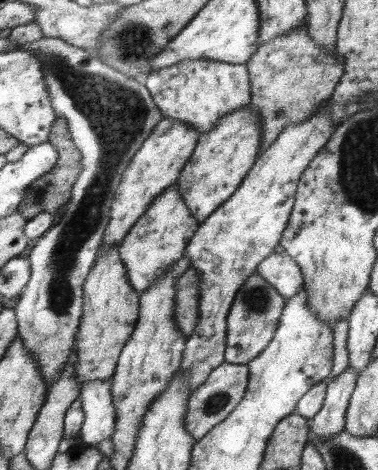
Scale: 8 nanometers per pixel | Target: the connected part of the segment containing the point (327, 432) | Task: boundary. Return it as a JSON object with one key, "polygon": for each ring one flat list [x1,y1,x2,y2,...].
{"polygon":[[346,367,338,377,327,382,325,403,318,414,310,420,311,434,317,438,329,438,345,430,345,416,348,414,349,401,356,391,357,372]]}

